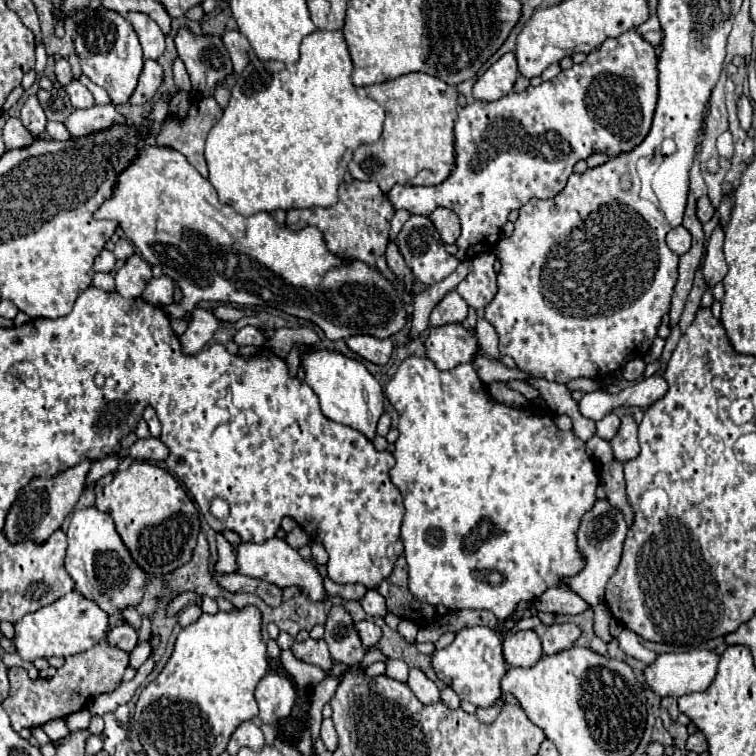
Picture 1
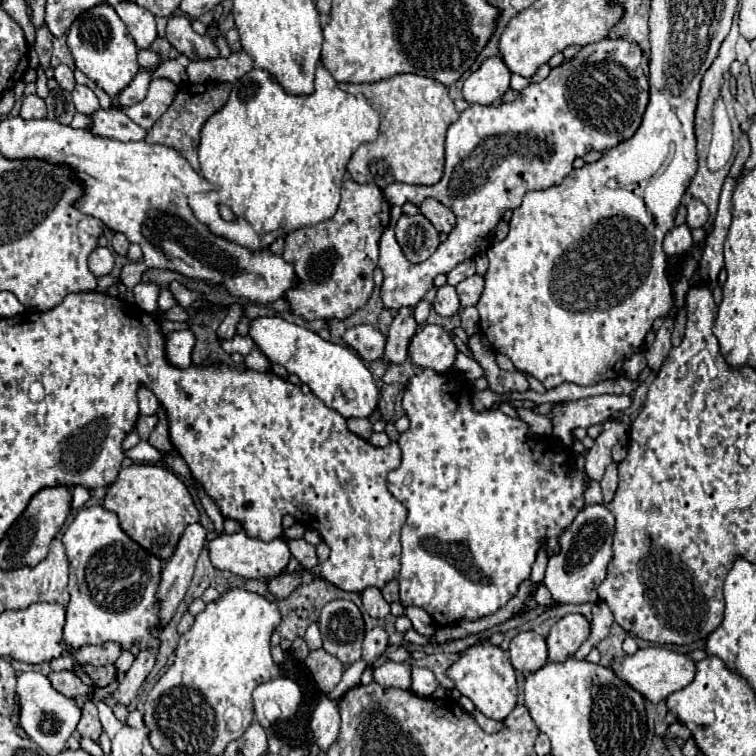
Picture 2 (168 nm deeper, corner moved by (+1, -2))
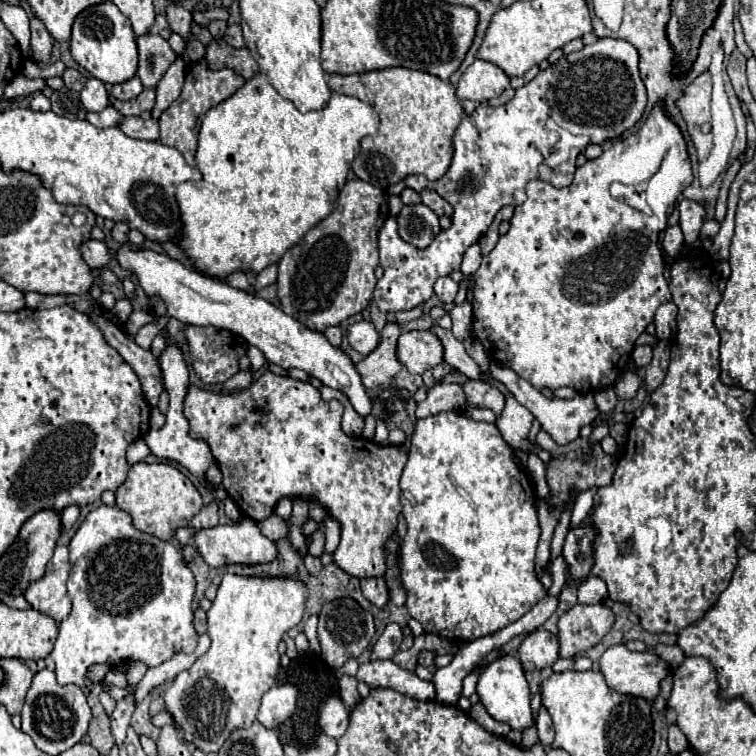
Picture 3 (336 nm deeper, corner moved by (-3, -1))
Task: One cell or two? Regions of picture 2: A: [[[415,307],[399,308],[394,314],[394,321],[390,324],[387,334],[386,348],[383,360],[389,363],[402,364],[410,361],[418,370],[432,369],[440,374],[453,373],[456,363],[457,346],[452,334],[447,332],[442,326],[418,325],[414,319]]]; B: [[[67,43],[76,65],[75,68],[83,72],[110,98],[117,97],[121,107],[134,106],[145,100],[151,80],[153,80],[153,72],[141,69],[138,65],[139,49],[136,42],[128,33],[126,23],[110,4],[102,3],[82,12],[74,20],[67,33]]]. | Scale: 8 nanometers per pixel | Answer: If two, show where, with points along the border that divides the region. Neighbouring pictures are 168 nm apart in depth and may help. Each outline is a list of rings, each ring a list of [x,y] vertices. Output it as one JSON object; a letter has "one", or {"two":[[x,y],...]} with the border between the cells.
{"A":{"two":[[420,326],[409,342],[409,360]]},"B":{"two":[[140,68],[117,94],[117,97]]}}

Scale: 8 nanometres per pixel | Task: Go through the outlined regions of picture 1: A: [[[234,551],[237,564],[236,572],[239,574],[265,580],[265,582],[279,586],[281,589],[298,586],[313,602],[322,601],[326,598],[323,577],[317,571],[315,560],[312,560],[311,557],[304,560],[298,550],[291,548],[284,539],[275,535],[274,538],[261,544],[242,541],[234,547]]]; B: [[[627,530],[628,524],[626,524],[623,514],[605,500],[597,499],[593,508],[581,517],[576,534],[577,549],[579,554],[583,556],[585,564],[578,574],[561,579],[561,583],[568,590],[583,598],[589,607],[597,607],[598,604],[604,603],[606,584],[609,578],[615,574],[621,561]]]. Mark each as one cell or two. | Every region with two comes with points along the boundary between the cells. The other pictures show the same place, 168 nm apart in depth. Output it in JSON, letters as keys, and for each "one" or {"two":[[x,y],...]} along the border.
{"A":"one","B":"one"}

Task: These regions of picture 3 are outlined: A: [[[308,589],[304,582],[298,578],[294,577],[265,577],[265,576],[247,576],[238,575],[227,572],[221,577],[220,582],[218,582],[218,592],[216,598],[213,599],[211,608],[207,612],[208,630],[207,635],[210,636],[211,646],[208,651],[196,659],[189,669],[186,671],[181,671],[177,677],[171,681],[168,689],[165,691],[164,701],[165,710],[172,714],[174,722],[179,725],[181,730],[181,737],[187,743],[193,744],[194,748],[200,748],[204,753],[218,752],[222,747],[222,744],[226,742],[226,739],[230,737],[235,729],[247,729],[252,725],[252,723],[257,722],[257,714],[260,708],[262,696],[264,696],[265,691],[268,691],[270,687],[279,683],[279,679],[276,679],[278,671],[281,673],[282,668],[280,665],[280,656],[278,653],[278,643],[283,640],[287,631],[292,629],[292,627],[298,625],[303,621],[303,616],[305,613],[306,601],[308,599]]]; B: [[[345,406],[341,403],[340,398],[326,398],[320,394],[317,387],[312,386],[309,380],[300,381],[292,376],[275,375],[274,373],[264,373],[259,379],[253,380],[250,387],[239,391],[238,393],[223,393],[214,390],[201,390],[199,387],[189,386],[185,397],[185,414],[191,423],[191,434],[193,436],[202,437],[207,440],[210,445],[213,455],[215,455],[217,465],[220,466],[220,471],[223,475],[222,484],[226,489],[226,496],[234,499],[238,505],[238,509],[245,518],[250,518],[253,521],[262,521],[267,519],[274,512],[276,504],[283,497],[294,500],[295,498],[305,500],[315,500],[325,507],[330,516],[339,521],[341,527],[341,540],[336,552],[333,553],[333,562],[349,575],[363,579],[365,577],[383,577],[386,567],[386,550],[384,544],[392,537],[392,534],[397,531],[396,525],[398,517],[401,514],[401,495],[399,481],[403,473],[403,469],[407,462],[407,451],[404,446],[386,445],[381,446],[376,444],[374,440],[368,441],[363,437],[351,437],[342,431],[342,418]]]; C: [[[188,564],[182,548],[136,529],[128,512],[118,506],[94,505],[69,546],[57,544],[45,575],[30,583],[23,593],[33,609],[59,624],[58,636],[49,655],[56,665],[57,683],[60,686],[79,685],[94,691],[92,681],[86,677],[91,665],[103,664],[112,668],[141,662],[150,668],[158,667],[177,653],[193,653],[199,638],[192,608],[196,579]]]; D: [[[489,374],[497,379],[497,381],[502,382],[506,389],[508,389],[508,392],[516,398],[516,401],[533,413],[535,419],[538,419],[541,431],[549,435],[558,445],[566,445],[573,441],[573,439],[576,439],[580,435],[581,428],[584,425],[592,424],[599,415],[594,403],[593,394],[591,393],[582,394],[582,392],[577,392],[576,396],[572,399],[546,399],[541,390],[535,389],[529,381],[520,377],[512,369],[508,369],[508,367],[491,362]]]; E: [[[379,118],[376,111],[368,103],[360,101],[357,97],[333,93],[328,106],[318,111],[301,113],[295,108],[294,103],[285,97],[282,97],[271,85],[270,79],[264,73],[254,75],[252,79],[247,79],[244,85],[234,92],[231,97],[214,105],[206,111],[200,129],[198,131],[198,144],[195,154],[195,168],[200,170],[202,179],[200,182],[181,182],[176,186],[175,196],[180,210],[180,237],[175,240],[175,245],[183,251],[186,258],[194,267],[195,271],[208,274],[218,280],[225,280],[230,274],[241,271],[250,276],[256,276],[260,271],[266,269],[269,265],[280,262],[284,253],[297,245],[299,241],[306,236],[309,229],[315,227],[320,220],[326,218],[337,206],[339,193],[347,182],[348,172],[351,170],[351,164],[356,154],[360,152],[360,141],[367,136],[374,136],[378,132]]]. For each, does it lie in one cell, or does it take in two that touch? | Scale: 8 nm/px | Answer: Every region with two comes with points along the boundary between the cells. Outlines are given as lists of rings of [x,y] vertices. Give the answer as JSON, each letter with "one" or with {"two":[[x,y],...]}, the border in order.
{"A":"one","B":"one","C":{"two":[[69,546],[70,569],[66,589],[70,609],[58,623]]},"D":"one","E":"one"}

